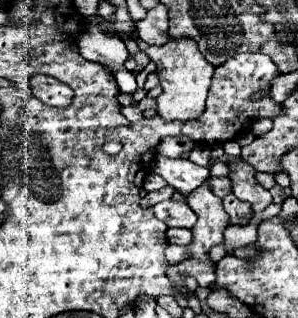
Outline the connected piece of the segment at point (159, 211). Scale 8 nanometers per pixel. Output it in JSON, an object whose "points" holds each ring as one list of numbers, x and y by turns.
{"points":[[161,201,159,205,153,207,153,215,163,221,167,227,185,227,191,229,197,221,195,213,185,201]]}

